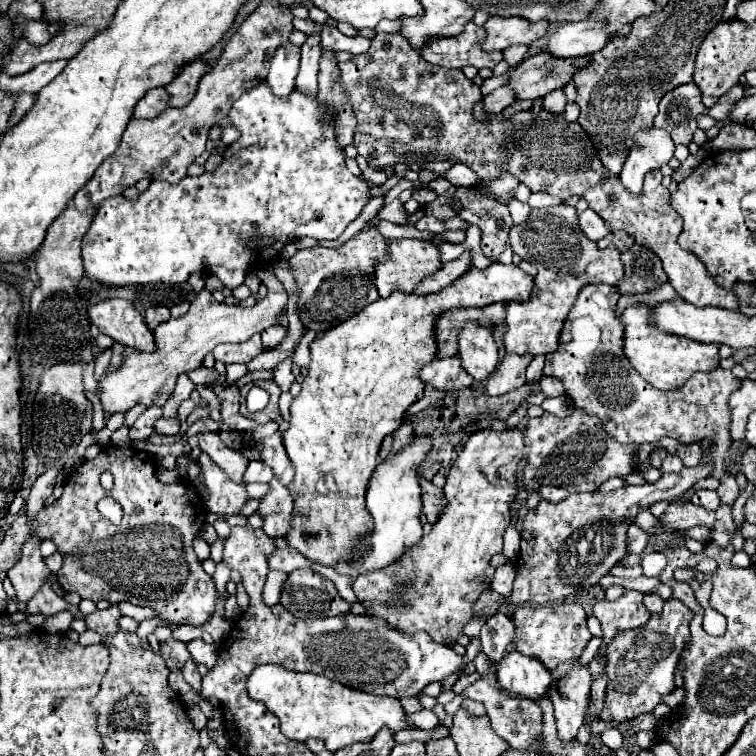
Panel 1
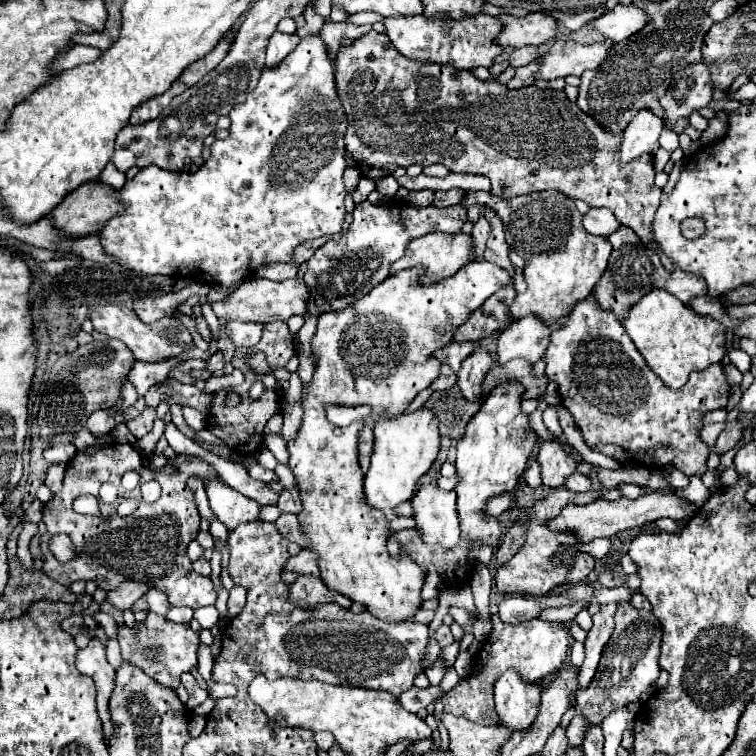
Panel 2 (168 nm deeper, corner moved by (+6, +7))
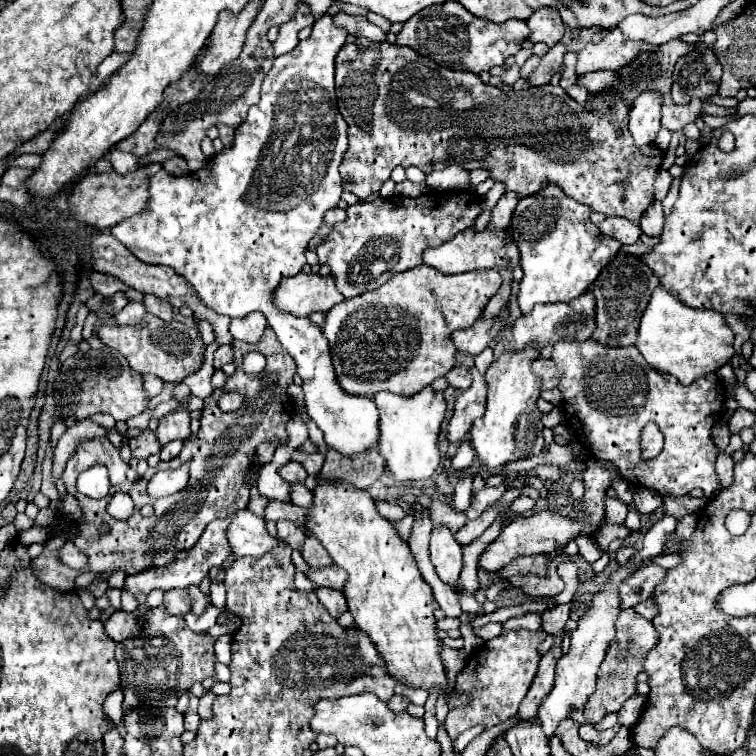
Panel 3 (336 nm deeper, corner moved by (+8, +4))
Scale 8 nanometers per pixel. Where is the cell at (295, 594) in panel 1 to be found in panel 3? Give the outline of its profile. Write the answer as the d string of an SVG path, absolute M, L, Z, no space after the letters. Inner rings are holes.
M316 589L316 595L318 599L322 601L322 605L330 611L330 615L334 619L338 619L342 613L346 613L346 599L344 599L344 593L342 591L334 591L334 589Z

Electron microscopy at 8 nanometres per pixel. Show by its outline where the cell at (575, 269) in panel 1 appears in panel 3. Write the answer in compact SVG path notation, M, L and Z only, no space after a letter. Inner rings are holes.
M554 183L520 199L510 225L516 225L514 237L522 255L520 267L524 277L518 291L518 307L522 313L530 313L536 303L566 303L580 297L616 257L622 247L620 241L602 235L600 229L592 225L590 215L592 209L588 205L568 197Z

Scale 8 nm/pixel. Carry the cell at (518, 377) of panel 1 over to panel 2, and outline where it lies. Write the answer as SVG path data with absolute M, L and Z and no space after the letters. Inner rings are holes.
M530 316L530 318L522 318L518 322L512 322L500 336L496 342L496 356L498 356L498 364L504 366L506 362L514 360L514 358L524 358L530 364L538 362L548 346L548 338L550 332L554 328L558 328L564 322L564 318L554 324L554 326L542 326L542 322L538 322L538 318Z

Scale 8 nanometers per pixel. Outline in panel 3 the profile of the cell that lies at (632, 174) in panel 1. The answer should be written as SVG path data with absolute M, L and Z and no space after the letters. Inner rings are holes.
M642 91L634 99L628 129L638 147L648 145L656 139L656 133L660 131L660 107L662 95L658 91Z

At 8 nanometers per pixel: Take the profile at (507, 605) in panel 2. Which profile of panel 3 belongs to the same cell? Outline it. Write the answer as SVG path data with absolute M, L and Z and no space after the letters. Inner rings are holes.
M486 623L486 625L478 627L478 629L474 629L474 635L488 641L488 639L496 637L500 631L502 631L502 623Z

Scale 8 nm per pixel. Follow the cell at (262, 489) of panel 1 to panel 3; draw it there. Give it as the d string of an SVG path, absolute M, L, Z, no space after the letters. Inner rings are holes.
M304 482L292 483L290 486L292 489L292 503L308 509L312 505L313 495L306 489Z

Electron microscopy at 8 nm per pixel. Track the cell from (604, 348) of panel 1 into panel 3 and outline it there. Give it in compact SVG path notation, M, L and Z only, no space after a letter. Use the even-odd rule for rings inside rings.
M588 339L582 343L560 343L554 345L552 359L558 369L564 371L558 389L564 395L564 413L566 423L574 429L578 441L588 449L596 459L610 461L622 479L632 487L646 487L656 491L658 495L686 495L694 487L700 487L706 499L712 499L722 491L718 481L714 461L718 457L718 447L712 443L710 429L718 421L722 405L724 405L724 387L716 373L704 375L696 379L692 385L680 385L680 381L668 373L654 369L640 355L636 347L620 347L612 349L608 345L596 345L596 341ZM648 421L654 421L664 435L664 449L658 457L650 461L640 459L640 433Z

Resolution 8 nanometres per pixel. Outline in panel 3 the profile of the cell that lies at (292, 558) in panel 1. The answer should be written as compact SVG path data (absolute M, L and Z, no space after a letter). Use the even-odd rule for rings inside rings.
M336 565L322 567L322 569L310 569L308 579L314 581L318 587L330 587L330 589L344 589L344 583L348 579L348 573Z

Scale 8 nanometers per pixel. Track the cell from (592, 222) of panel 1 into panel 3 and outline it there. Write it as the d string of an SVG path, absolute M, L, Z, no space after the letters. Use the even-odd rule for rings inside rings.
M608 217L604 223L598 225L600 231L608 237L614 237L618 239L622 245L632 245L640 239L642 235L642 229L640 225L628 221L628 219L622 219L622 217Z

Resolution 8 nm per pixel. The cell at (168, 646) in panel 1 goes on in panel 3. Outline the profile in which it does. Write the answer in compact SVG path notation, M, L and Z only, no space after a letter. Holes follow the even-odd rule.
M138 607L132 613L114 611L104 623L106 635L116 643L116 661L122 675L122 709L124 713L144 703L158 703L160 707L176 707L182 693L194 683L202 683L216 675L214 637L208 633L194 633L184 617L168 615L164 607Z

